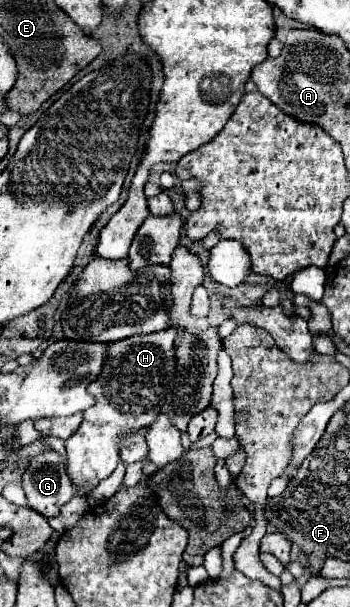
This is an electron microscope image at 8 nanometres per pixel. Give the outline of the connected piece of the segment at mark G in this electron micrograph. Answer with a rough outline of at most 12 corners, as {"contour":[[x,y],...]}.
{"contour":[[56,452],[22,476],[28,506],[46,518],[74,496]]}

